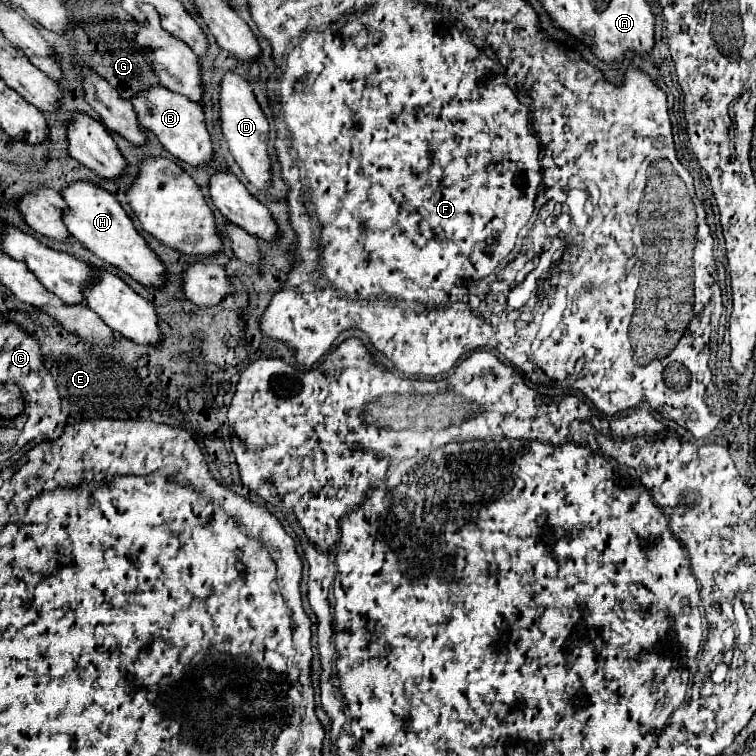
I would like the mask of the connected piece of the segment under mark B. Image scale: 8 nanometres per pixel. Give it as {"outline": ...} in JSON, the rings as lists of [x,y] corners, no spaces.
{"outline":[[[153,86],[147,92],[137,94],[131,102],[135,106],[141,126],[151,130],[171,156],[175,156],[177,160],[183,160],[185,164],[193,168],[209,166],[213,162],[215,152],[211,144],[211,134],[205,126],[205,114],[203,114],[201,104],[195,104],[189,98],[183,98],[181,94],[175,94],[161,86]]]}

